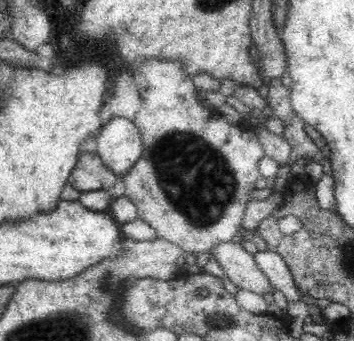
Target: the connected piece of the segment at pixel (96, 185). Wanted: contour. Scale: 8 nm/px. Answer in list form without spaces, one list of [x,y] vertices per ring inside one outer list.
[[[83,152],[68,177],[68,184],[81,192],[105,190],[115,183],[115,174],[106,168],[95,152]]]

